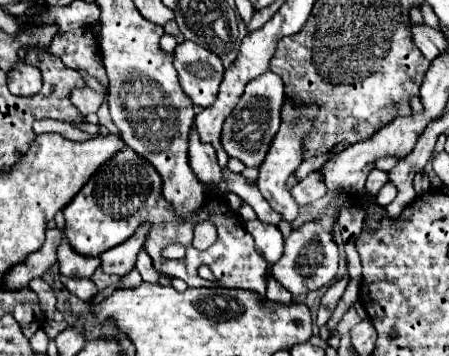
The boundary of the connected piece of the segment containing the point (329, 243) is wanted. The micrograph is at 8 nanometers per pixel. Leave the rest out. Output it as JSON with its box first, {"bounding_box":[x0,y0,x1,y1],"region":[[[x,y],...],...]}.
{"bounding_box":[270,202,344,296],"region":[[[334,202],[328,208],[328,214],[322,218],[322,222],[306,222],[302,228],[292,230],[290,236],[286,238],[286,246],[284,246],[284,254],[282,258],[272,264],[270,274],[288,290],[292,292],[292,296],[298,294],[308,294],[312,290],[318,290],[322,286],[328,286],[338,270],[338,246],[332,240],[332,222],[334,216],[330,214],[332,208],[342,206],[344,202]]]}

